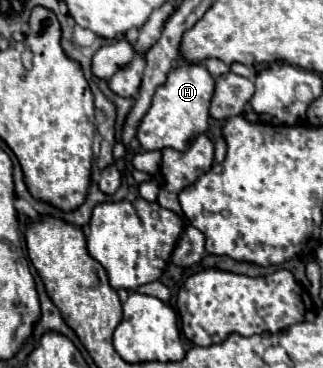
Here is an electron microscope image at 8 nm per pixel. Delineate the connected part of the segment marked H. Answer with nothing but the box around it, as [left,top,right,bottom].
[136,63,214,151]

